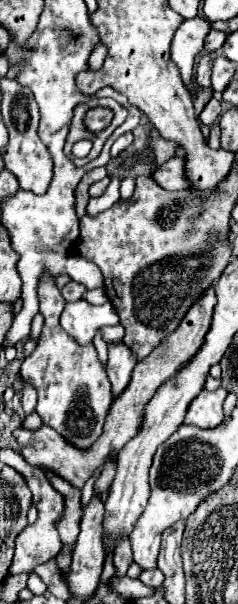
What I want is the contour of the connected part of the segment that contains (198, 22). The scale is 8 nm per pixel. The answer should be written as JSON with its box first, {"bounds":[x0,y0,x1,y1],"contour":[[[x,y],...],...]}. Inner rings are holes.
{"bounds":[172,18,210,92],"contour":[[[188,18],[180,24],[180,28],[174,34],[172,40],[172,60],[180,70],[180,76],[190,92],[196,92],[196,86],[192,84],[192,64],[194,58],[200,54],[200,48],[204,46],[204,38],[210,32],[210,22],[206,18]]]}

